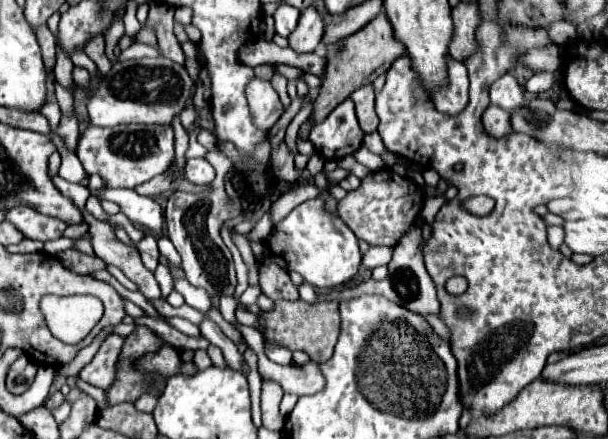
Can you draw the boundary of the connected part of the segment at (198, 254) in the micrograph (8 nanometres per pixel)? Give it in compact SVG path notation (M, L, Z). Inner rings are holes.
M209 152L213 168L217 170L217 176L213 180L213 190L203 194L187 194L187 192L173 192L165 206L165 232L175 244L177 252L183 260L183 270L187 274L187 280L193 286L205 288L211 296L213 294L233 294L237 286L235 278L235 266L229 248L223 244L219 236L219 226L223 220L229 220L239 214L239 200L227 200L225 188L223 188L223 176L233 166L231 160L223 152Z

